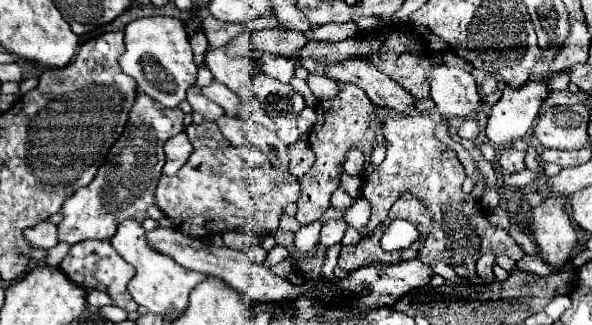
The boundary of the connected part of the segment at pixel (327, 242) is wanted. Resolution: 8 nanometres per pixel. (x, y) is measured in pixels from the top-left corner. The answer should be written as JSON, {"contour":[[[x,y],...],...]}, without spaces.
{"contour":[[[340,218],[340,220],[330,220],[328,224],[324,224],[324,226],[322,226],[320,244],[322,244],[324,248],[330,248],[330,246],[334,246],[334,244],[342,242],[346,228],[348,228],[348,224],[344,222],[344,218]]]}

